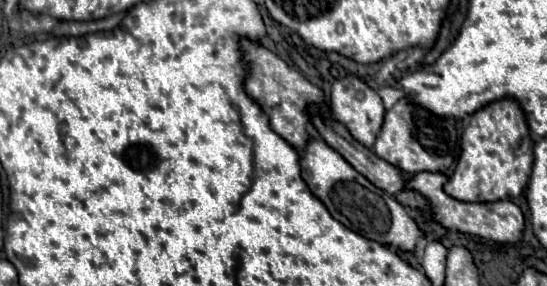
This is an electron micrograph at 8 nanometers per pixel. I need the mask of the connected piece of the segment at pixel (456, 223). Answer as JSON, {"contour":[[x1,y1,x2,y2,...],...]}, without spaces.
{"contour":[[420,171,420,173,414,173,410,179,406,179,404,189,424,195,432,209,432,221,442,225,448,231,458,231,458,233,474,235,480,239,490,239,494,243,514,243,514,241,522,239,524,215,516,203,512,203,510,199,492,201,492,203,464,203,464,201,458,201,444,193,442,187,446,181,448,181,448,177,444,173]]}

